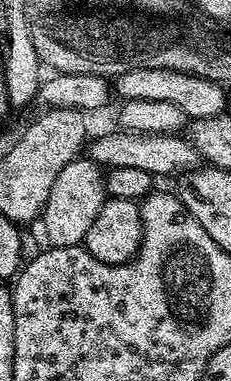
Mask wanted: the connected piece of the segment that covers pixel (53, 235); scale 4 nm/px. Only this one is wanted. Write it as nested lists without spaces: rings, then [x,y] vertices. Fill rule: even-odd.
[[[79,157],[61,169],[52,185],[48,199],[42,207],[40,224],[50,247],[77,248],[85,240],[96,213],[106,204],[106,175],[103,168],[89,157]]]

